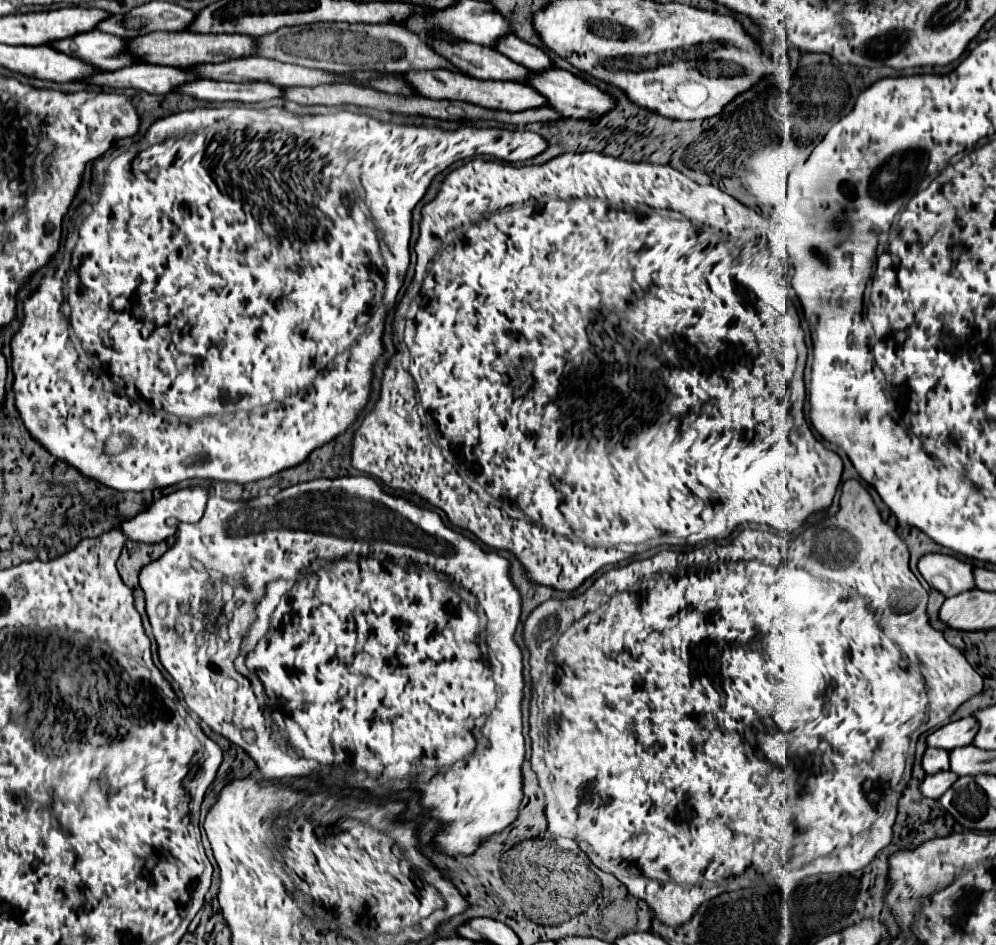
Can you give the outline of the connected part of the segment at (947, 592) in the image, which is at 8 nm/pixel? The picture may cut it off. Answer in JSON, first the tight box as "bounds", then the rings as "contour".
{"bounds":[918,553,974,597],"contour":[[[928,553],[918,561],[918,569],[926,583],[940,591],[944,597],[952,597],[962,591],[974,589],[972,565],[956,557]]]}

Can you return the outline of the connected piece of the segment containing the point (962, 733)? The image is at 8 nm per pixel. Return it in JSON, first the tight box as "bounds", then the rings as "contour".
{"bounds":[926,717,978,751],"contour":[[[964,717],[964,719],[952,721],[952,723],[936,729],[934,733],[930,733],[926,737],[926,745],[936,747],[936,749],[952,751],[956,747],[964,747],[964,745],[972,743],[976,731],[978,731],[976,719],[974,717]]]}

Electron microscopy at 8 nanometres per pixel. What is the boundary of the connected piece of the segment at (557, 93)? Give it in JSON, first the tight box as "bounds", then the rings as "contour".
{"bounds":[530,69,614,119],"contour":[[[546,69],[544,73],[536,73],[536,81],[532,81],[530,87],[548,101],[548,107],[556,109],[564,117],[592,119],[614,107],[612,97],[562,69]]]}

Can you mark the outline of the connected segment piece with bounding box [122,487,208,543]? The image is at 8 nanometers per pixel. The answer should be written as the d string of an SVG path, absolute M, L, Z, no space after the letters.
M192 487L192 489L178 489L158 501L154 501L146 511L138 513L136 517L128 519L122 523L122 533L132 539L132 541L140 541L140 543L160 543L168 537L172 537L176 533L176 525L178 523L198 523L202 513L204 513L204 505L208 501L208 491L202 487Z

